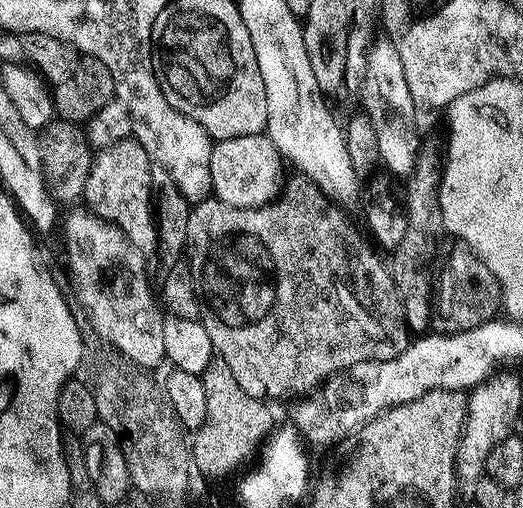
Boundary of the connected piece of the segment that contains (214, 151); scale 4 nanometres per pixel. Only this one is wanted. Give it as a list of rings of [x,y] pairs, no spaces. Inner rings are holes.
[[[266,134],[216,140],[211,145],[209,158],[213,196],[239,208],[259,208],[269,204],[279,195],[284,183],[283,164],[285,165],[284,157]]]

